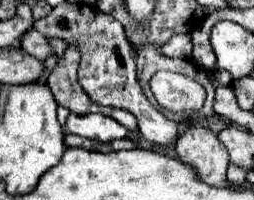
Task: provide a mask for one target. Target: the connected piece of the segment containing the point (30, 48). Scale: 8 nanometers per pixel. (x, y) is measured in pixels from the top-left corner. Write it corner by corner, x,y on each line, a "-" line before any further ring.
31,29
29,33
23,35
21,47
23,47
29,55
33,55
33,57
37,57
37,59
41,59
41,61
45,61
47,57
55,55
55,51
53,51
53,47
49,45
49,41
47,41
37,29

